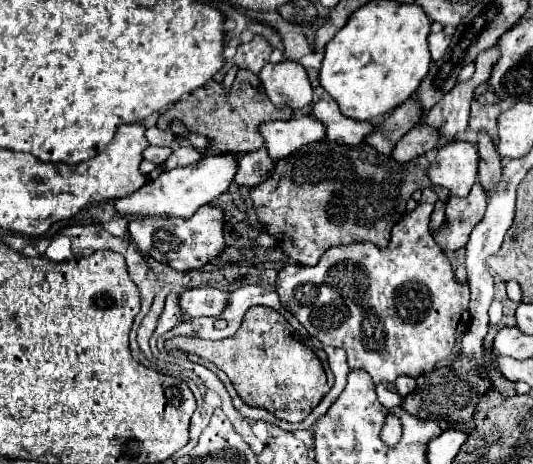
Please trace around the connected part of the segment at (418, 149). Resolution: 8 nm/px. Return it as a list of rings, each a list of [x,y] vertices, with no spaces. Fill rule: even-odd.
[[[420,124],[414,126],[408,134],[404,134],[400,138],[400,142],[396,144],[396,150],[392,150],[392,158],[400,160],[400,164],[430,152],[432,148],[436,148],[438,144],[438,134],[434,128],[430,128],[428,124]]]

